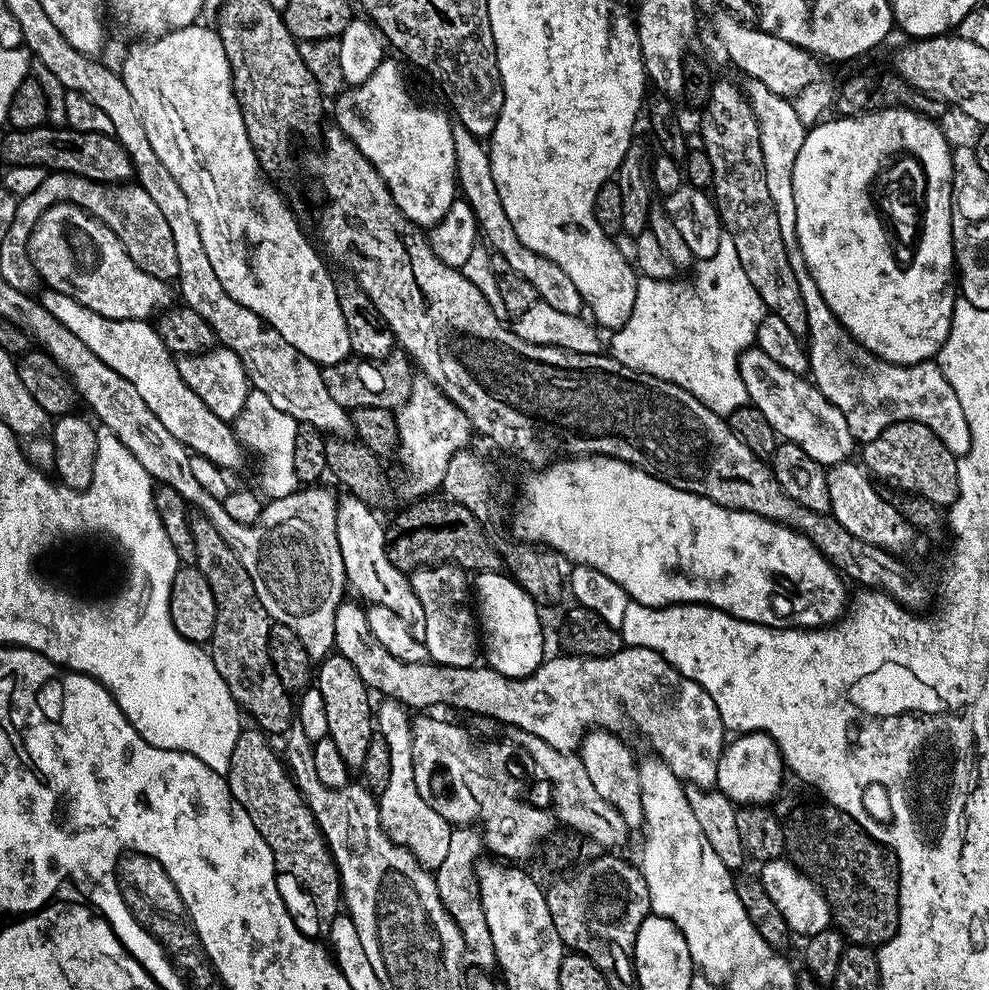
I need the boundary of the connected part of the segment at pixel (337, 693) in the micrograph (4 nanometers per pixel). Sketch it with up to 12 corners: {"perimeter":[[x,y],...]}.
{"perimeter":[[339,654],[314,676],[327,737],[350,770],[363,769],[374,704]]}

